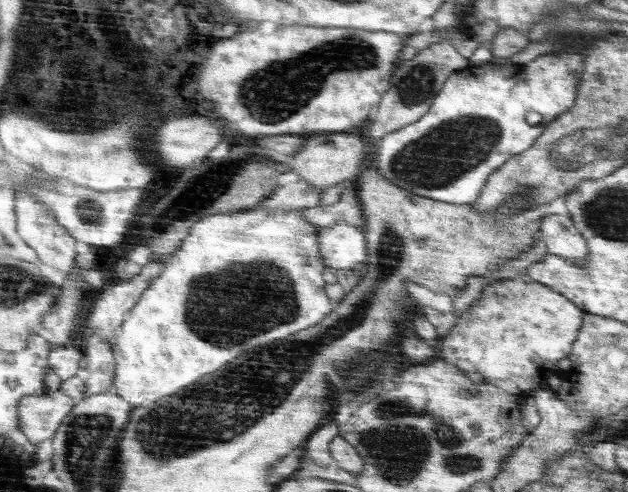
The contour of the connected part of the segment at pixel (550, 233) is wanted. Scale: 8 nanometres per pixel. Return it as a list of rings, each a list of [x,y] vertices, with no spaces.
[[[558,214],[545,216],[538,236],[550,254],[564,256],[574,264],[585,264],[587,261],[589,255],[587,242],[568,216]]]

